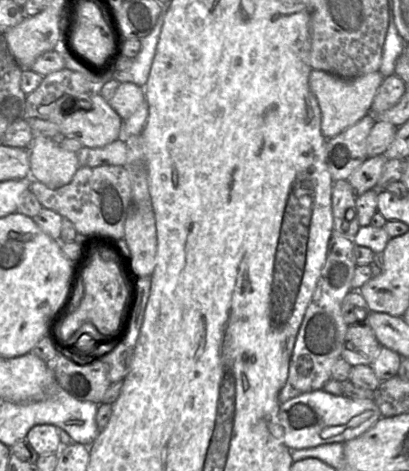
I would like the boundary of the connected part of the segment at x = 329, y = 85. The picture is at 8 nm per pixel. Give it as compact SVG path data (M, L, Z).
M312 69L309 74L309 86L321 110L321 131L323 136L326 139L332 138L365 116L370 111L374 96L383 79L384 77L379 71L354 79L345 79L322 70Z

